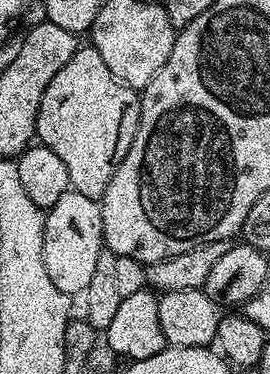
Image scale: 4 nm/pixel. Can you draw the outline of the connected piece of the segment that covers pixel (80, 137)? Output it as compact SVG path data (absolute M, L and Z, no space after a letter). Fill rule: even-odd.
M92 45L79 46L72 61L44 89L38 106L37 142L64 161L73 190L101 200L114 168L124 161L124 153L128 153L132 137L136 137L141 104L139 92L121 83Z

